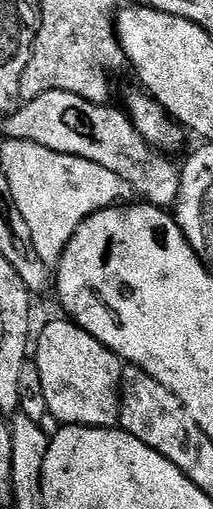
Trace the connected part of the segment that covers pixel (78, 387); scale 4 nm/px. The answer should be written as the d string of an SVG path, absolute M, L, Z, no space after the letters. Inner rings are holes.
M62 317L63 319L55 319L52 323L47 323L38 332L38 336L43 339L43 351L33 351L33 361L35 367L39 370L39 387L43 390L43 399L47 402L47 407L51 410L53 418L57 419L60 424L65 425L69 419L79 419L76 424L77 427L90 427L92 429L111 429L119 423L119 400L121 398L121 384L123 382L123 368L124 364L121 362L118 355L112 353L107 346L101 341L94 339L92 335L78 323L72 321L70 318Z

